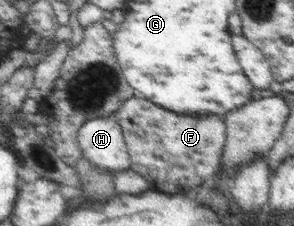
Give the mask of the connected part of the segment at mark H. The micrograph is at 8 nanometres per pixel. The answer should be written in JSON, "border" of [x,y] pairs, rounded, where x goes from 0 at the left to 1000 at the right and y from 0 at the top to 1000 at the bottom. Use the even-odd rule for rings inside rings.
{"border":[[[384,509],[374,518],[330,518],[303,527],[269,562],[262,597],[265,642],[279,668],[282,695],[316,721],[347,757],[371,757],[381,779],[446,743],[446,708],[422,602],[408,553],[388,531]]]}

